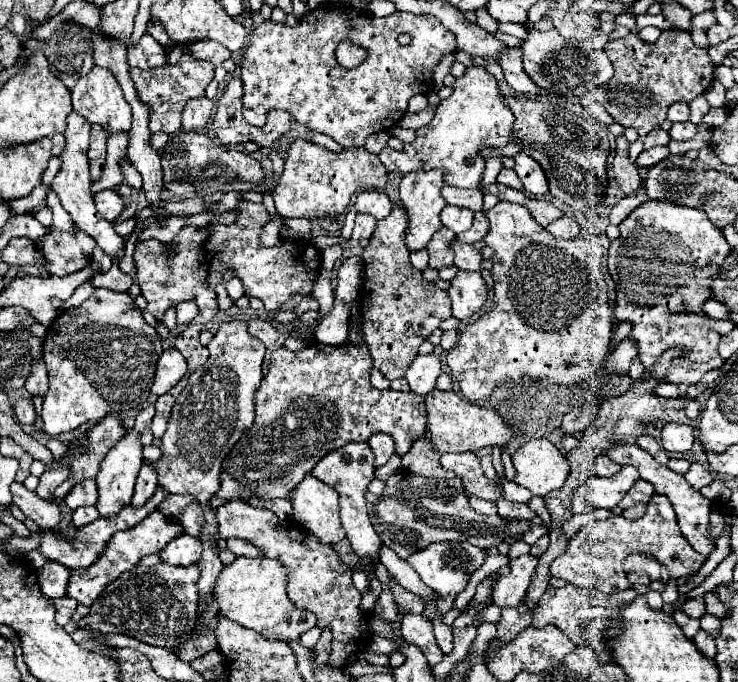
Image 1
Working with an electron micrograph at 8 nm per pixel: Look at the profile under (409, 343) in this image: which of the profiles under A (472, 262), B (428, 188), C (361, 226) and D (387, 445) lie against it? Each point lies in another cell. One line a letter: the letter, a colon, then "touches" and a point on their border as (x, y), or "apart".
A: apart
B: touches (407, 226)
C: touches (374, 230)
D: apart

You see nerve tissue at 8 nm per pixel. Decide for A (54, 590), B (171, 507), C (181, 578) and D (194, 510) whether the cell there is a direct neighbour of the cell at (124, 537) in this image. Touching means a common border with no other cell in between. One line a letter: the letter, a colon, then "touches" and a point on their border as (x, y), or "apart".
A: touches (67, 582)
B: touches (166, 516)
C: touches (110, 582)
D: touches (182, 526)

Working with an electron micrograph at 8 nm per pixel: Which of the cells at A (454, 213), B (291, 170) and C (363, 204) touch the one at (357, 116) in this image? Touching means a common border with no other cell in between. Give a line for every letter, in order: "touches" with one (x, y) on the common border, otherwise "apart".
A: apart
B: touches (353, 147)
C: apart

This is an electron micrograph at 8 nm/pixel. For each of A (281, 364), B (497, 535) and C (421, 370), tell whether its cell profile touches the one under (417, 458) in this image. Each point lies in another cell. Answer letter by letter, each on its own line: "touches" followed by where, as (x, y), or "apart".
A: touches (412, 443)
B: touches (428, 476)
C: apart

